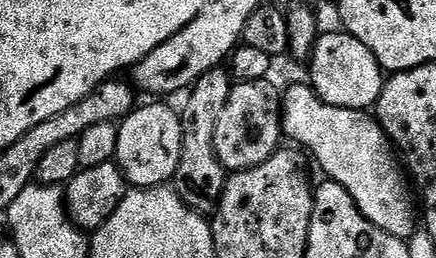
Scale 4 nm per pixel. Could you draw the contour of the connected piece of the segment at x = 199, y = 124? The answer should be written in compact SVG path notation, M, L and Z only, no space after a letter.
M221 65L202 73L187 92L188 100L180 111L182 125L182 157L178 157L178 169L170 184L176 196L194 211L208 213L220 201L224 188L226 168L218 161L214 149L214 129L218 126L218 117L226 106L226 97L230 97L234 80L227 66Z

